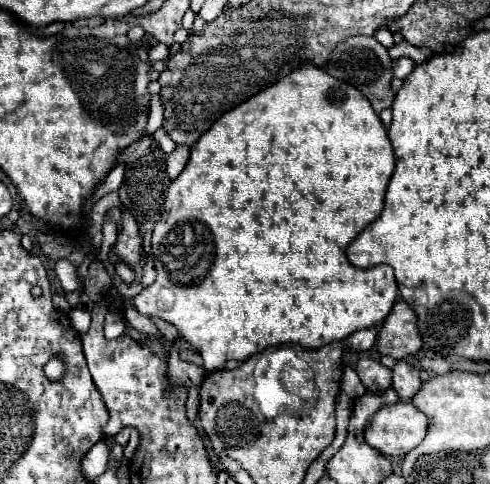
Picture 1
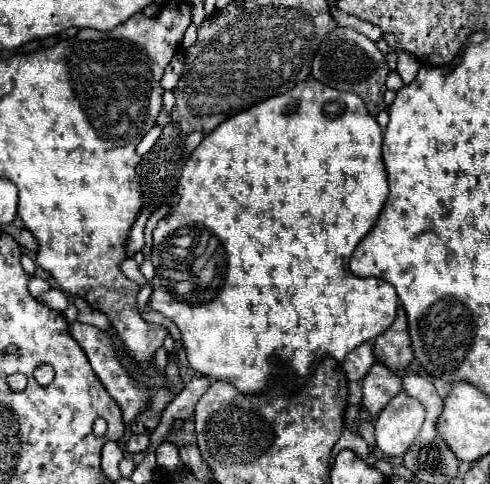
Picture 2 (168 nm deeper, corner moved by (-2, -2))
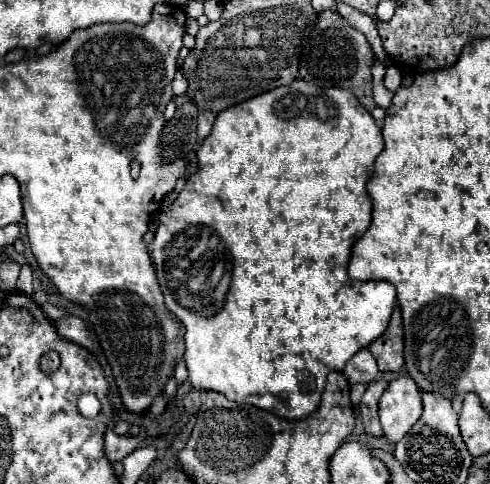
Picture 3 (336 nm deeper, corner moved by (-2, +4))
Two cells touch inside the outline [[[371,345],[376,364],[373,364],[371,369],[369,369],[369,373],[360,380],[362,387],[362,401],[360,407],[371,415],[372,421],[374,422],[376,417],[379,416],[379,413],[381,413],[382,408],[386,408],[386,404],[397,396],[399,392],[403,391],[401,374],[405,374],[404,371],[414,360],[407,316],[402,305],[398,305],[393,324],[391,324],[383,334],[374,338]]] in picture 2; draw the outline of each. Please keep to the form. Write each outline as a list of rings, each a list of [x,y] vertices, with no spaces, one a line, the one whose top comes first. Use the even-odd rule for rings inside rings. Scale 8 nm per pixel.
[[[398,305],[395,321],[383,334],[371,342],[376,363],[383,364],[391,372],[405,374],[404,371],[414,360],[408,331],[407,316],[402,305]]]
[[[373,364],[369,373],[360,380],[362,401],[360,407],[371,415],[372,421],[392,398],[403,391],[401,374],[391,372],[383,364]]]

